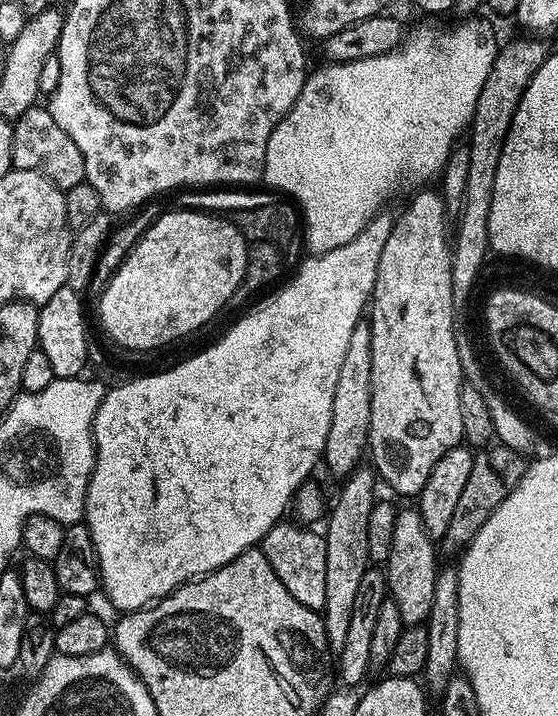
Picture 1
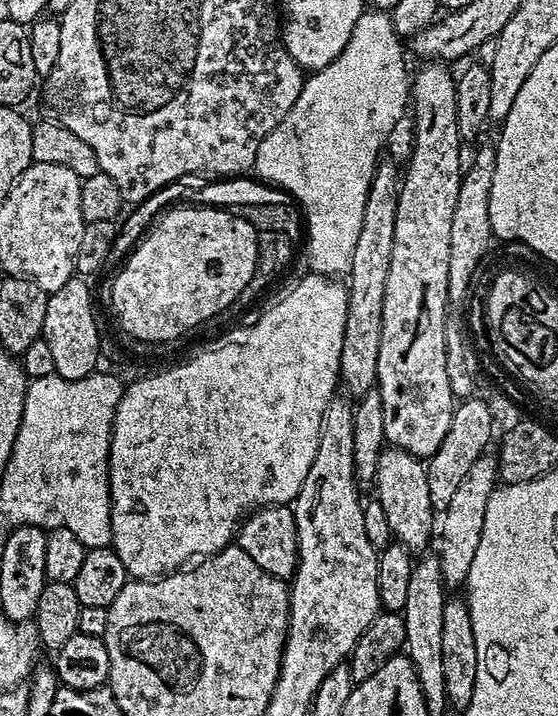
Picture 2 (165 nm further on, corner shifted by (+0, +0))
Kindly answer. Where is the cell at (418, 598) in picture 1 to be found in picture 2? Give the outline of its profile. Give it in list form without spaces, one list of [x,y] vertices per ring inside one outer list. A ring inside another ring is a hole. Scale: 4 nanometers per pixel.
[[[385,447],[380,455],[374,481],[375,499],[379,500],[393,537],[409,550],[429,547],[434,536],[434,511],[430,502],[426,464],[423,459],[403,452],[401,448]]]

